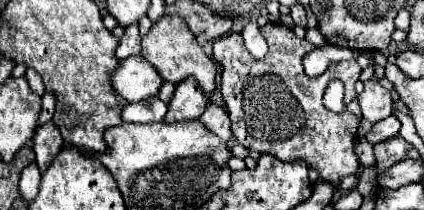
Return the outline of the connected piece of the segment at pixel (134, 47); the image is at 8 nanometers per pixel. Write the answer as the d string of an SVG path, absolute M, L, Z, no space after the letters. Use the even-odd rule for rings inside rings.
M138 24L126 26L126 32L124 32L122 40L120 40L120 46L116 48L116 56L118 56L120 60L124 60L124 58L128 58L128 56L140 54L140 40L142 40L142 36L140 36L140 32L138 32Z

